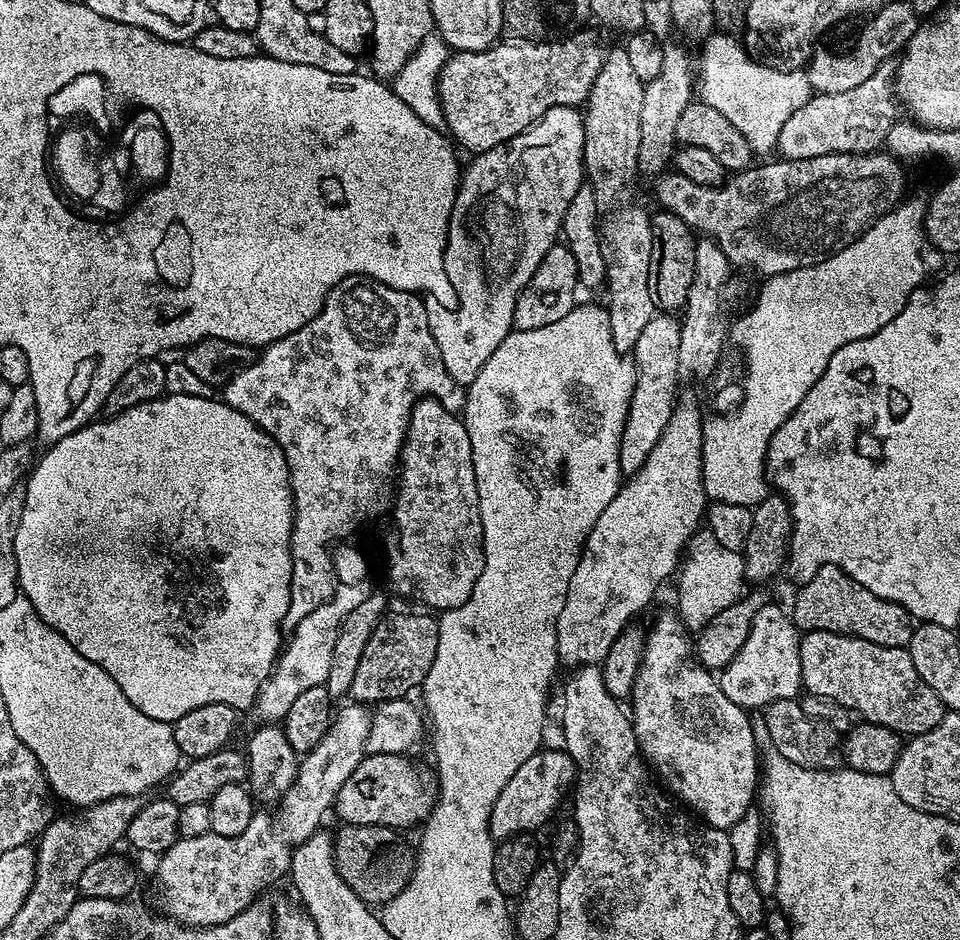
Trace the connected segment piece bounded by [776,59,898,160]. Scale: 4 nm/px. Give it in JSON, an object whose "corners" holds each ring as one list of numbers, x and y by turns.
{"corners":[[895,59,882,62,866,82,842,94,814,94,782,126,776,148,785,160,818,158,835,152,875,152,885,147,888,131,897,123,898,101,894,85,898,64]]}

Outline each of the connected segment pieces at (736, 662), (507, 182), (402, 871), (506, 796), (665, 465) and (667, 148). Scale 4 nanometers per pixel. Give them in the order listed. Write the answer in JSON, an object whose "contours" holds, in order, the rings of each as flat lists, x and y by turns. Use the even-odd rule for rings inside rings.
{"contours":[[[770,602,754,618,742,650,719,673,720,688,739,708,763,710,775,700,794,700,802,692,802,658,800,637,791,615]],[[554,106,522,134,494,146,489,152,479,153,473,159,476,161,463,169,448,219,448,241,444,251,444,265,456,305,447,308,449,305,439,300,424,300,442,362,446,362,446,370,458,385,472,384,474,378,478,378,478,370,486,366,486,358,490,358,513,331,514,306,520,291,528,285,530,278,534,278,534,270,538,270,542,258,546,258,552,245,557,243,566,210,574,194,578,194,585,183,584,116,578,113,570,106]],[[341,823,339,827,332,836,332,853,338,874,356,891,365,905,389,904,410,882,416,865,413,849,408,849,393,829,377,824]],[[541,750,526,758,526,762,514,770,514,778,502,786,502,794,498,794,492,807,488,823,492,829,493,841,535,833,535,828,542,827,555,814,560,799,567,794,575,776,576,764,564,752]],[[681,403,673,410,669,424,665,428,665,432,658,439,654,450,650,452,646,458,645,464,637,470,636,473,629,475,627,479,621,483,620,492,610,502,610,506,606,506,606,510,602,510,602,514,598,518,598,522,594,522,594,526,590,530,590,534,584,540,584,546,580,553,580,561,576,564,574,570,574,578,570,578,570,590,566,594,566,606,562,606,562,614,558,614,558,626,556,627,556,654,561,661,564,660,568,664,576,664,575,666,583,666,586,664,601,665,604,663,606,654,610,650,610,646,614,646,614,642,618,638,618,634,629,627,631,618,635,612,640,612,652,600,652,595,660,588,660,583,667,578,668,575,677,571,678,565,682,560,682,553,685,551,686,545,691,541,692,537,697,535,698,529,706,516,706,497,704,495,704,475,702,474,702,458,704,457,704,430,706,427,705,417,700,417,700,412,690,405]],[[665,47,662,74,647,81,642,94,642,142,638,146,638,169,641,173,660,174,669,167,678,141,676,131,686,106,694,100,694,64,684,48]]]}

